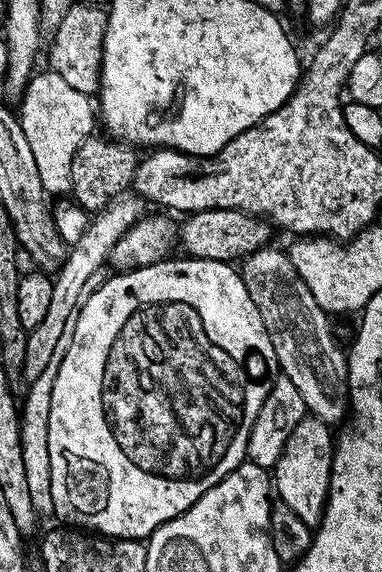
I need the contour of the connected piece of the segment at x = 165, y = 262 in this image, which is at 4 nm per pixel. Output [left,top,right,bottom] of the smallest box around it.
[50,257,281,541]

